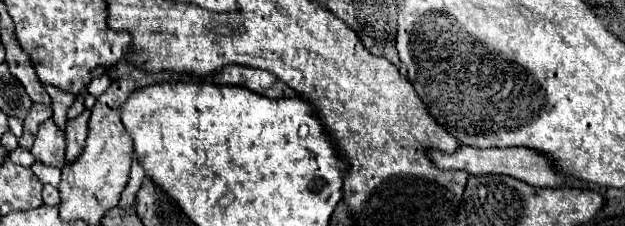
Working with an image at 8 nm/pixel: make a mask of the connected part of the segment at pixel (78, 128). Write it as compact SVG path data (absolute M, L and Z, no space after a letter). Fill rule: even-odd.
M84 110L80 116L68 120L66 124L66 164L74 162L84 150L84 142L88 136L88 118L90 110Z

